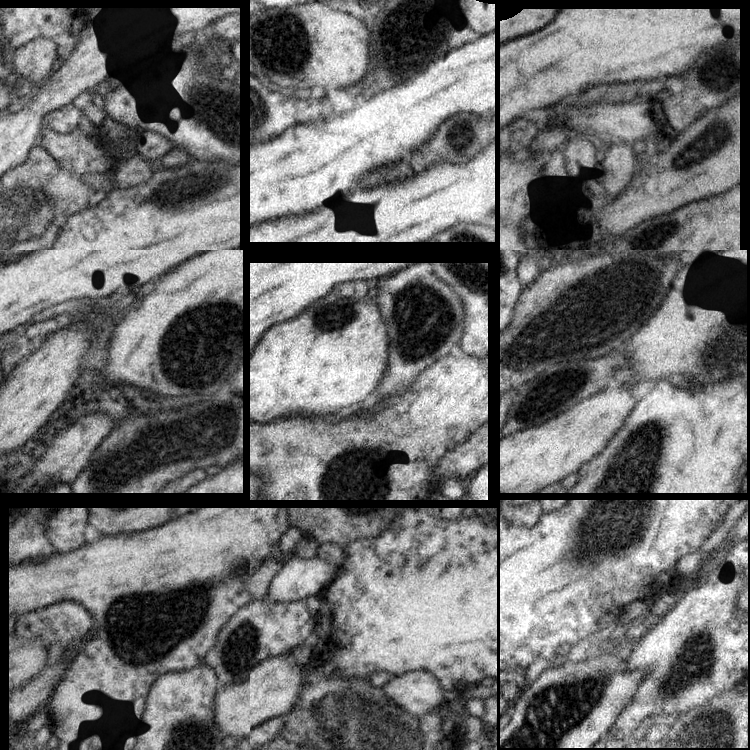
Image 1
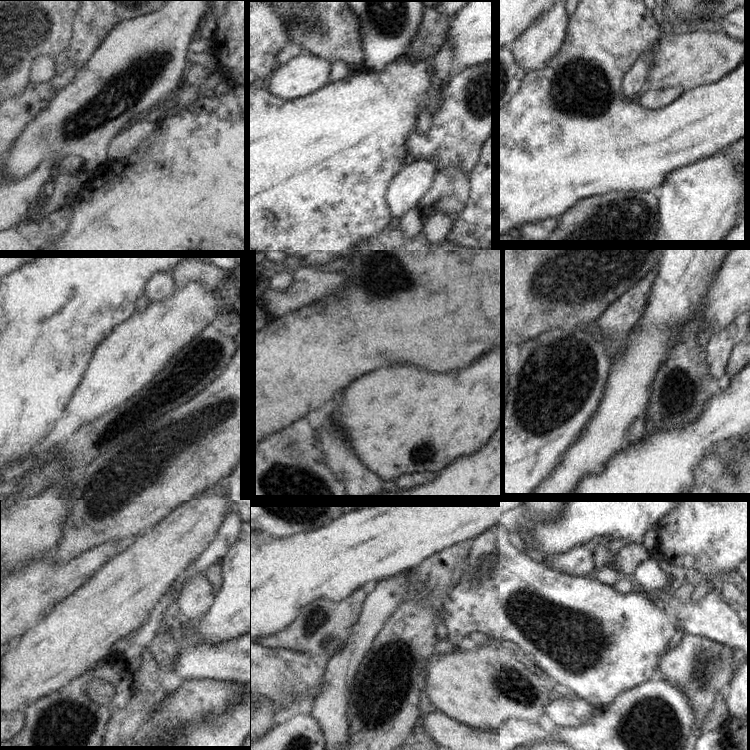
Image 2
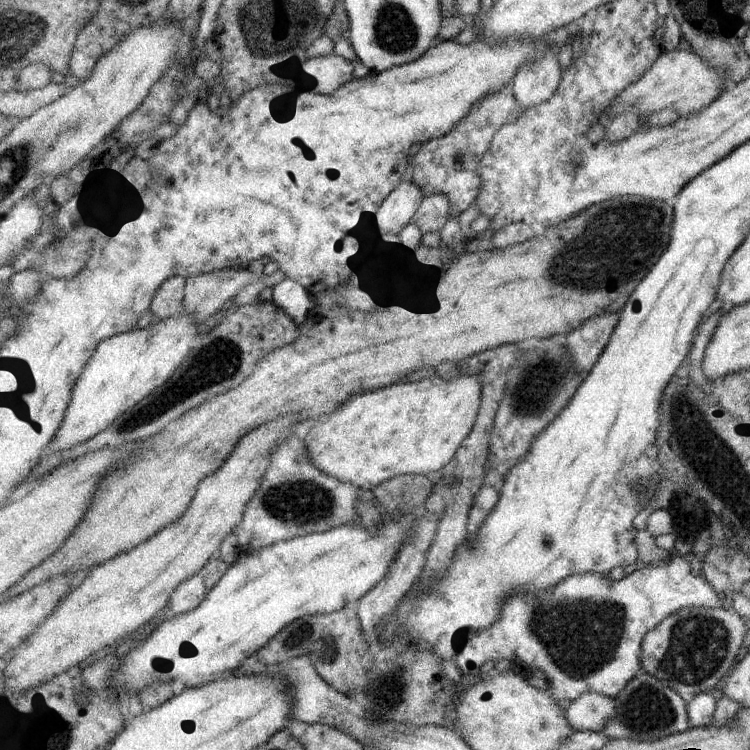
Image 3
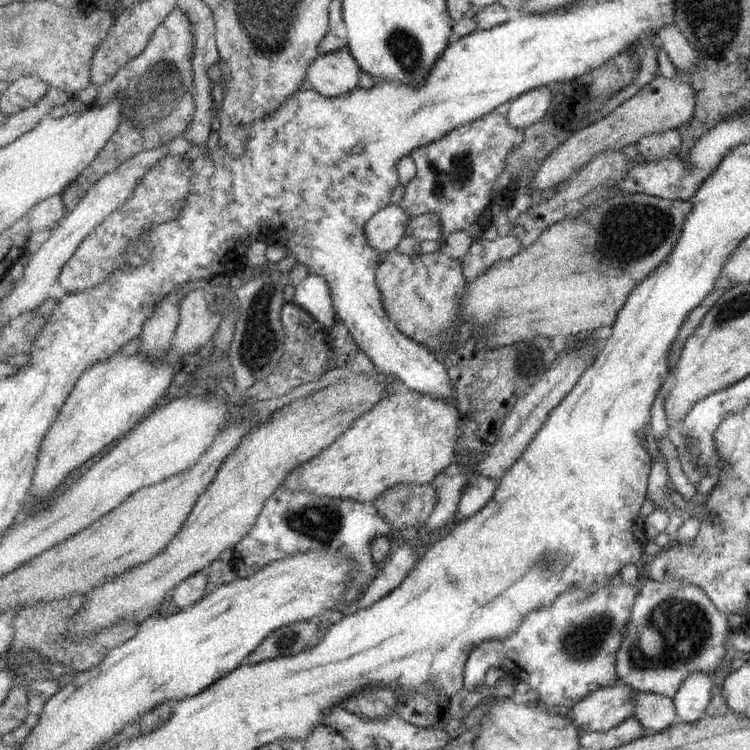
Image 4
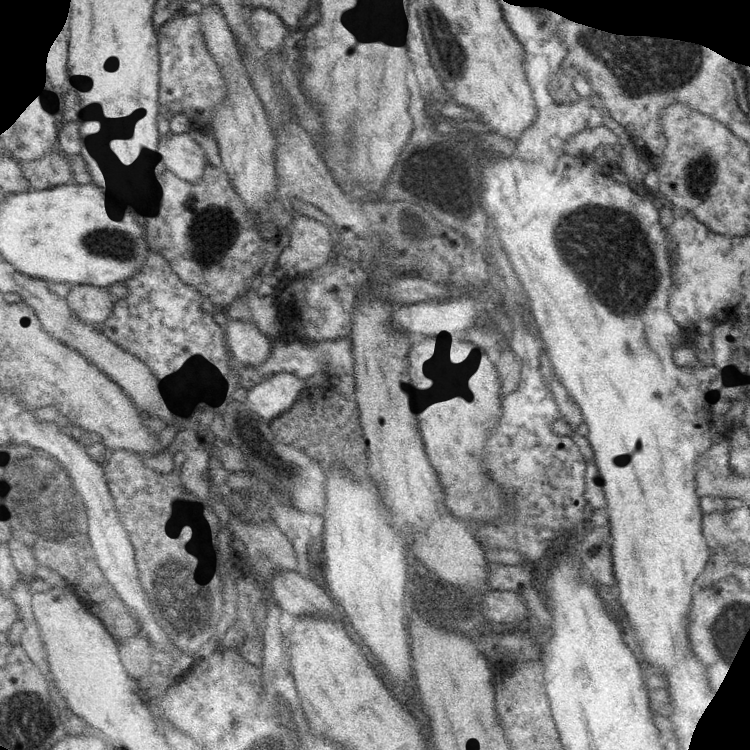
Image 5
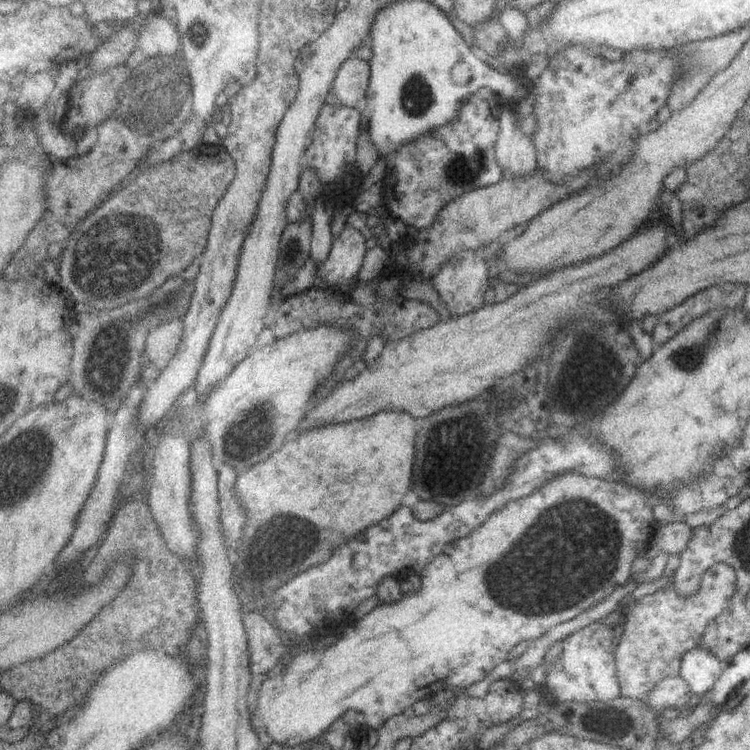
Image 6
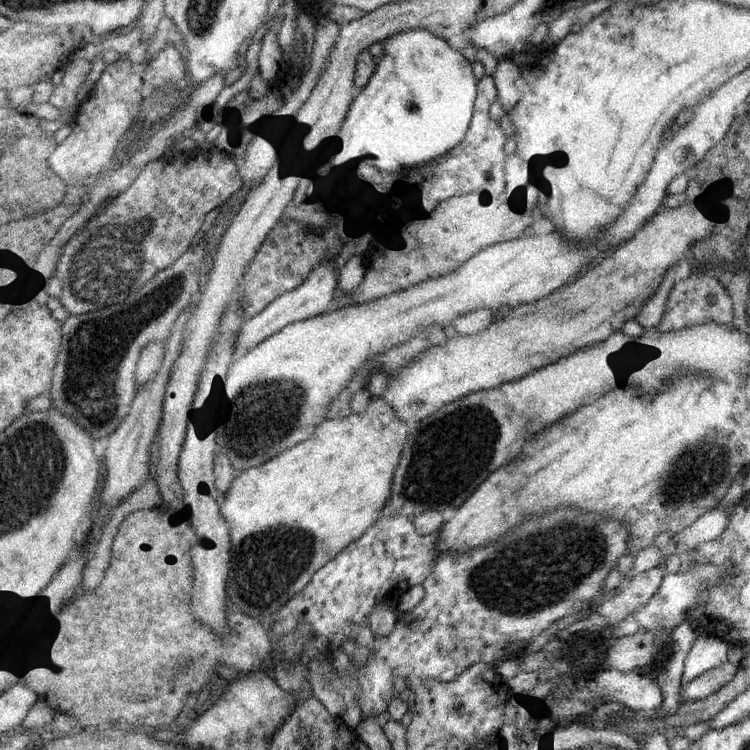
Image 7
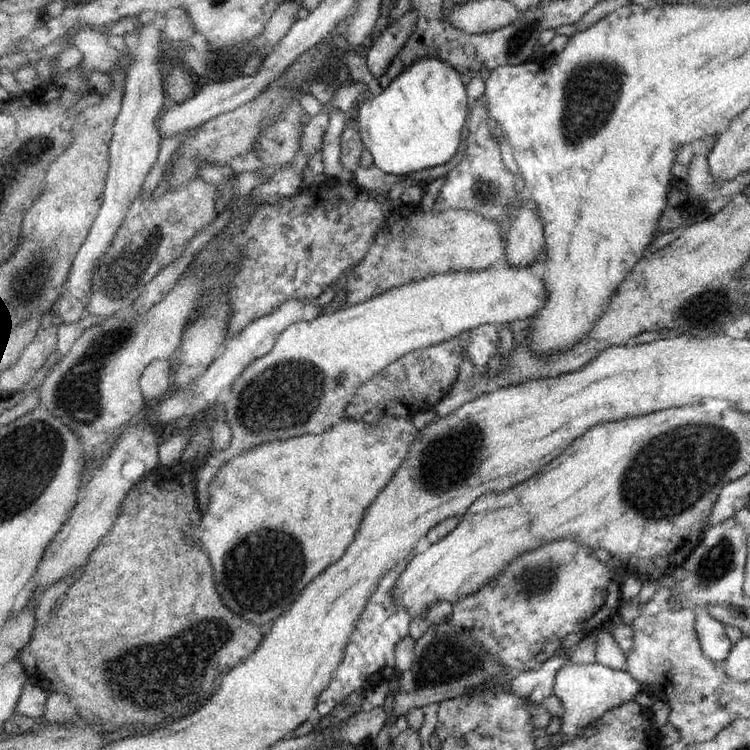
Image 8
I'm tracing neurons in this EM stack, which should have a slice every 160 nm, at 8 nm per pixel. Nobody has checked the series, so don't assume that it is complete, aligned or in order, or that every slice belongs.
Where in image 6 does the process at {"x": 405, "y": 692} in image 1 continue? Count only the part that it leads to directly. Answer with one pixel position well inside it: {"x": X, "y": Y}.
{"x": 353, "y": 80}

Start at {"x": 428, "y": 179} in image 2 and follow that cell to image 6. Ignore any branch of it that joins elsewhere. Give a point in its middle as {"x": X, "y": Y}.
{"x": 347, "y": 254}

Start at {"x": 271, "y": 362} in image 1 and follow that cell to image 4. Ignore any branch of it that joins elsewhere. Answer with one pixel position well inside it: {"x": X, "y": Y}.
{"x": 407, "y": 438}

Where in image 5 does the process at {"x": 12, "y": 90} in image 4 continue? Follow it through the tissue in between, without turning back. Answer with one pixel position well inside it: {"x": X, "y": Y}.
{"x": 0, "y": 612}

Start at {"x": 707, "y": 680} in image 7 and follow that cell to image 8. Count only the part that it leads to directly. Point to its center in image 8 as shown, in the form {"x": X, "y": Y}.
{"x": 747, "y": 660}

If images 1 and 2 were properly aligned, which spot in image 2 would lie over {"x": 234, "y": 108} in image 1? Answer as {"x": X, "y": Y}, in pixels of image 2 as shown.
{"x": 534, "y": 629}

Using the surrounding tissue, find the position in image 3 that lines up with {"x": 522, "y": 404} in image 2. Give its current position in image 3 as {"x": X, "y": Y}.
{"x": 505, "y": 399}

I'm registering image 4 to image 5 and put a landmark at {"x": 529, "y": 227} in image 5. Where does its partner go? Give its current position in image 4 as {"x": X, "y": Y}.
{"x": 564, "y": 468}

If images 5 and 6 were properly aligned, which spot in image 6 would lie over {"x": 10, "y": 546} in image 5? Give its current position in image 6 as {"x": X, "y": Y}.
{"x": 101, "y": 78}

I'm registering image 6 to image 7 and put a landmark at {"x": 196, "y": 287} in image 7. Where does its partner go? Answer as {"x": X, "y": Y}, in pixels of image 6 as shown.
{"x": 210, "y": 289}

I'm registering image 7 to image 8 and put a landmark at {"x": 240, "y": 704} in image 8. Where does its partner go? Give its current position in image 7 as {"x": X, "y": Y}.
{"x": 236, "y": 706}

